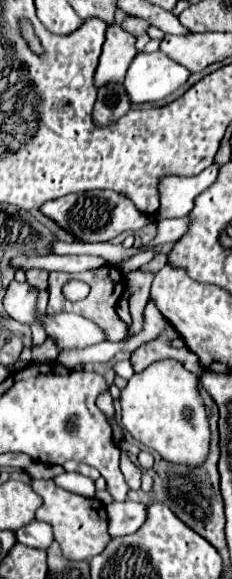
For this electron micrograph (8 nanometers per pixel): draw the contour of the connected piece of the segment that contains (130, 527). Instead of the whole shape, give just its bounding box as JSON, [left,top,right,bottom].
[108,501,146,539]

